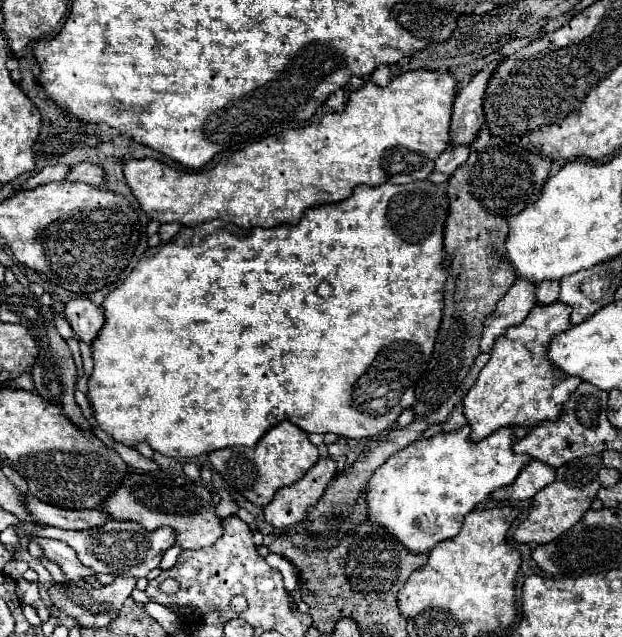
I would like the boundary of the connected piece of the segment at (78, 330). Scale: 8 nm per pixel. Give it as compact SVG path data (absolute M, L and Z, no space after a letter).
M87 297L69 299L65 303L63 313L65 313L65 319L69 321L71 329L75 331L75 335L85 343L91 343L93 337L103 327L103 311L101 311L101 307L93 305Z

